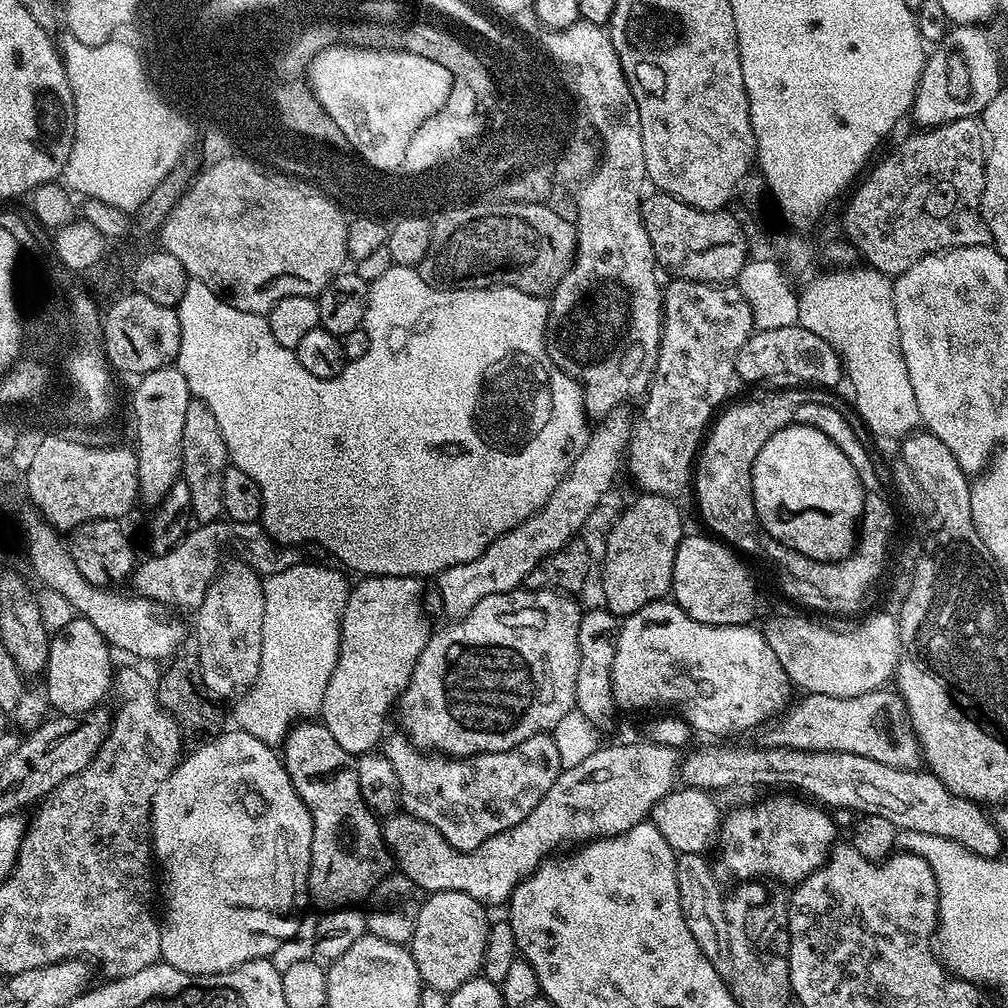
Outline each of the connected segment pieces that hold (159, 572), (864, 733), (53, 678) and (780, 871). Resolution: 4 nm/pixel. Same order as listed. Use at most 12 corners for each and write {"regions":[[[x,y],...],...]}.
{"regions":[[[201,523],[141,559],[135,595],[200,608],[232,528]],[[899,692],[804,694],[759,747],[921,767]],[[88,620],[49,639],[52,708],[93,711],[114,684],[113,649]],[[768,796],[721,819],[718,881],[795,886],[836,824],[808,798]]]}

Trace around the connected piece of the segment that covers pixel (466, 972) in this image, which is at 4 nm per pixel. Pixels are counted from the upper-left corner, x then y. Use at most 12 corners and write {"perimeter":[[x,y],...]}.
{"perimeter":[[461,892],[421,903],[410,951],[427,987],[481,971],[485,905]]}

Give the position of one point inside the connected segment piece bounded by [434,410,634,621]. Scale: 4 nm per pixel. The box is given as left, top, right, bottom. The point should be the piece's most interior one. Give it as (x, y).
(503, 567)

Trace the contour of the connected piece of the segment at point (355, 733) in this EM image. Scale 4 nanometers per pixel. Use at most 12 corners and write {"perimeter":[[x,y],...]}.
{"perimeter":[[419,576],[351,585],[320,716],[385,739],[430,635]]}

